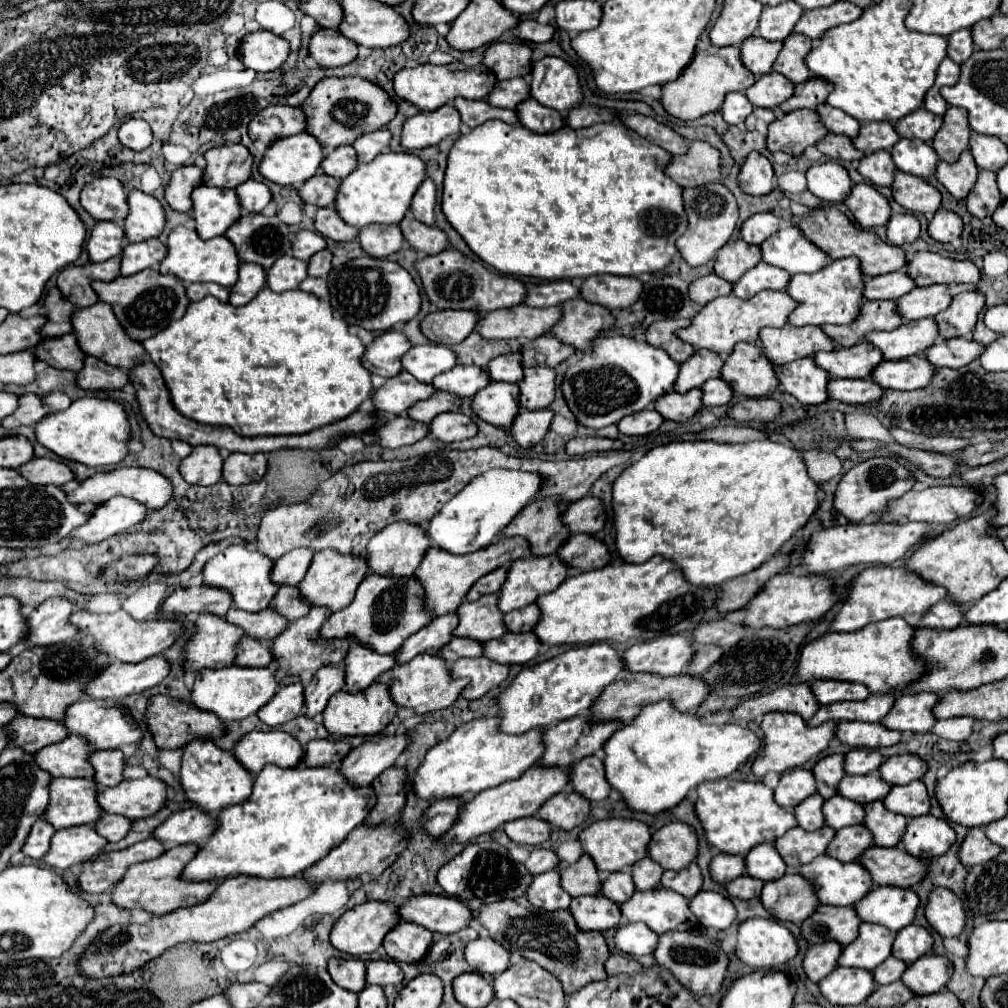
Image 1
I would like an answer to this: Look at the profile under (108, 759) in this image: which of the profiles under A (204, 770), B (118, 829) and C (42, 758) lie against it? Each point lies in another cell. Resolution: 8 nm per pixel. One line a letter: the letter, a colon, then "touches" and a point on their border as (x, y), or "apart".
A: apart
B: apart
C: touches (92, 764)

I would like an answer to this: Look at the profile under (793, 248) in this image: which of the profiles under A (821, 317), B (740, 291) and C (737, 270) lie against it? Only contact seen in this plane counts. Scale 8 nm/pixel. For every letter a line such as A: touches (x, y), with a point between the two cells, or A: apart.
A: touches (811, 273)
B: touches (777, 267)
C: touches (760, 252)

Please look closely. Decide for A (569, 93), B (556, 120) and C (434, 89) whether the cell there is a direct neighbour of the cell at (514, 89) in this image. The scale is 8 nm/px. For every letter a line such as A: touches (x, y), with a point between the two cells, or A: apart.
A: touches (529, 86)
B: touches (521, 101)
C: touches (490, 90)

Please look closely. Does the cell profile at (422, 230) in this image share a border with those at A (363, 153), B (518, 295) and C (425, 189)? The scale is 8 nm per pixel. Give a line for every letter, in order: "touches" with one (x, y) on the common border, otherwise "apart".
A: apart
B: touches (435, 253)
C: touches (418, 219)

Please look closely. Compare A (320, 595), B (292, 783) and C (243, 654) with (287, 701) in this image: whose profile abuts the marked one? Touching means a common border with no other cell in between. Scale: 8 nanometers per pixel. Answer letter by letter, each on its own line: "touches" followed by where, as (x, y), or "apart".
A: apart
B: apart
C: apart

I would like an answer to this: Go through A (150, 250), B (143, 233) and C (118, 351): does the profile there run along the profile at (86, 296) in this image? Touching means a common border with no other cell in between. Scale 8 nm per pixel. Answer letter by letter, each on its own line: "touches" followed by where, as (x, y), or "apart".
A: touches (119, 265)
B: apart
C: touches (86, 306)

